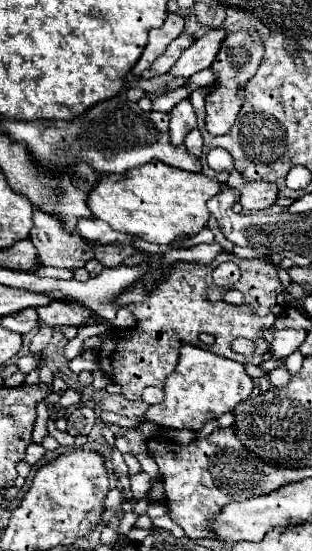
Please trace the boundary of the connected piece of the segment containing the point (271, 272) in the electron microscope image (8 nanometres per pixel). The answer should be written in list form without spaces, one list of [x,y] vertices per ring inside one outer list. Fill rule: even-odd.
[[[233,255],[227,257],[227,261],[237,263],[237,267],[241,269],[241,279],[235,283],[235,289],[245,295],[243,305],[231,305],[223,301],[223,293],[227,289],[221,289],[213,283],[213,269],[209,265],[177,261],[163,271],[163,277],[153,285],[143,303],[127,307],[137,317],[139,329],[129,329],[127,335],[121,335],[119,331],[115,335],[111,335],[111,331],[105,333],[105,337],[101,339],[101,349],[97,351],[97,359],[101,371],[109,375],[117,385],[121,385],[121,393],[125,399],[141,399],[141,391],[149,385],[163,387],[165,377],[177,365],[179,345],[191,343],[203,347],[203,343],[199,341],[199,333],[209,333],[215,337],[215,343],[207,345],[207,349],[215,355],[253,365],[259,365],[263,361],[267,343],[257,337],[257,329],[273,327],[273,321],[283,313],[287,303],[283,297],[281,281],[275,269],[271,265],[265,265],[261,259],[239,259]],[[237,337],[255,341],[255,353],[235,353],[231,349],[231,341]],[[107,363],[111,365],[111,373],[107,373]]]

